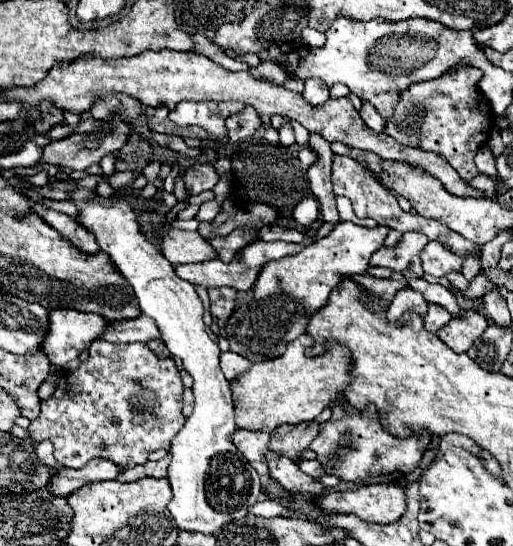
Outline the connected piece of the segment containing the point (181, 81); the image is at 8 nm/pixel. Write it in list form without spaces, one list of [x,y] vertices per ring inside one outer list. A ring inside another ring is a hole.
[[[172,49],[162,51],[144,51],[136,57],[118,57],[118,59],[104,59],[98,55],[90,55],[86,59],[76,59],[72,63],[58,63],[46,79],[36,83],[34,87],[18,87],[18,103],[26,107],[26,127],[30,127],[36,119],[42,117],[42,103],[50,101],[54,107],[72,111],[72,113],[84,113],[90,111],[96,99],[102,99],[110,93],[124,93],[130,97],[136,97],[146,107],[160,107],[168,105],[170,111],[176,109],[180,101],[242,101],[246,105],[252,105],[262,123],[270,125],[272,115],[282,115],[286,119],[298,121],[302,127],[306,127],[310,133],[322,135],[326,141],[340,141],[350,147],[366,149],[382,159],[392,161],[408,161],[410,165],[418,165],[426,169],[430,175],[442,181],[442,185],[452,193],[460,197],[484,197],[478,195],[460,175],[452,169],[452,165],[438,153],[428,153],[416,147],[400,145],[396,139],[392,139],[386,133],[374,133],[360,117],[360,113],[352,107],[348,97],[340,99],[328,99],[322,107],[310,107],[302,95],[288,91],[286,87],[276,87],[264,81],[254,79],[248,71],[228,71],[220,67],[218,63],[210,61],[204,55],[198,53],[178,53]]]

